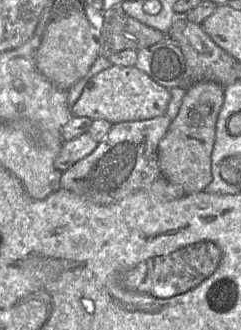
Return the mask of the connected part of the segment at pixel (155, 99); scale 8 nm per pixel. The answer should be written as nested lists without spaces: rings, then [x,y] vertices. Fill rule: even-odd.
[[[112,65],[90,78],[71,112],[72,116],[104,119],[112,124],[142,121],[166,114],[170,100],[170,90],[136,66]]]

